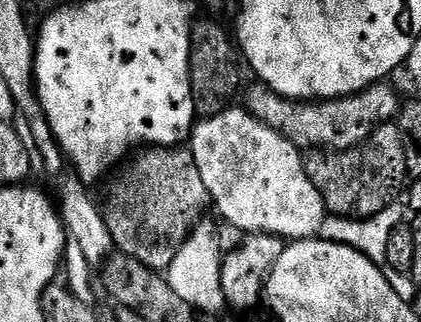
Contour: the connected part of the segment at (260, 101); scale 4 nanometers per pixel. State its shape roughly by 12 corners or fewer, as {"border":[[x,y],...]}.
{"border":[[253,83],[244,104],[302,150],[350,149],[399,108],[389,83],[292,101]]}

